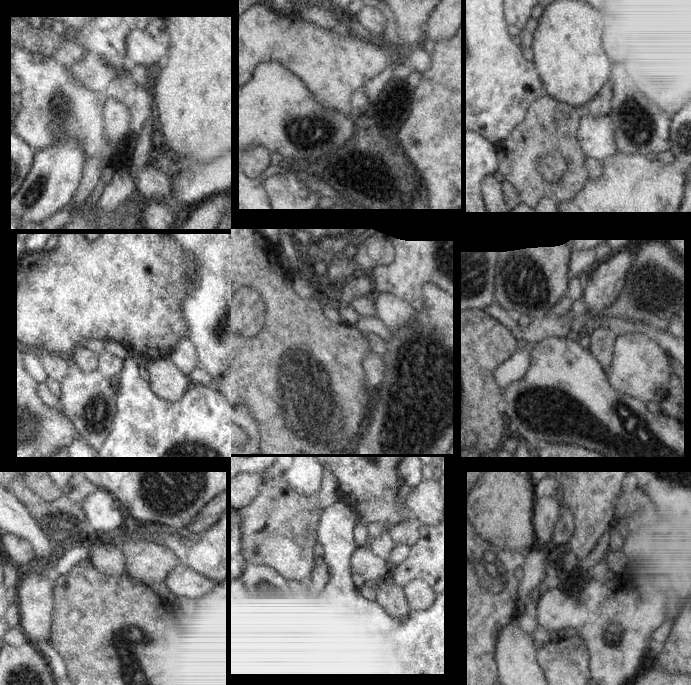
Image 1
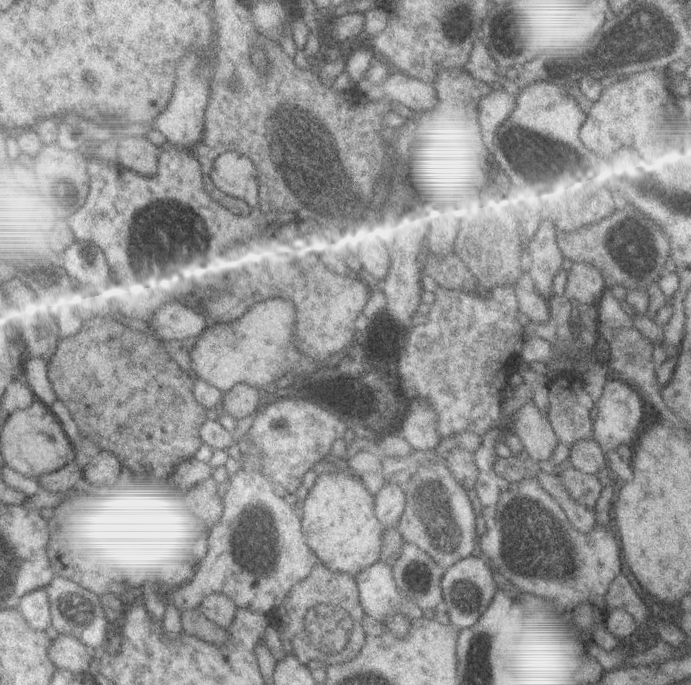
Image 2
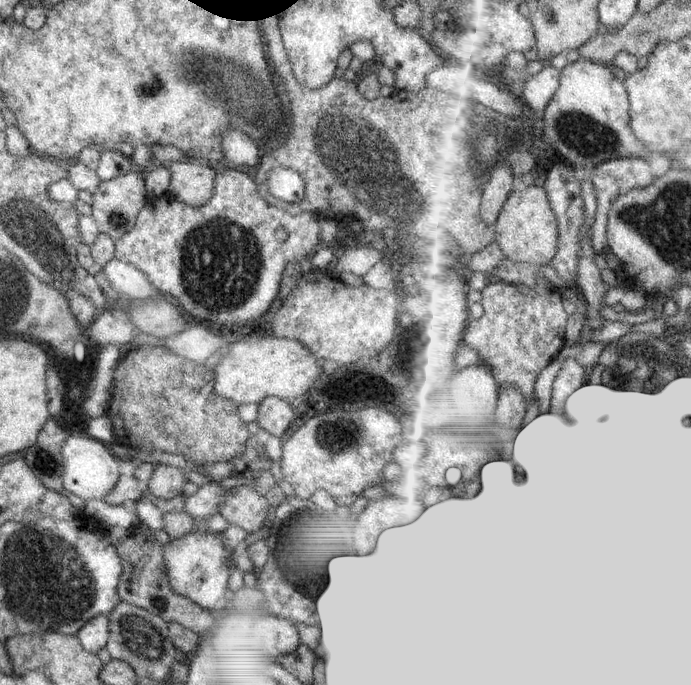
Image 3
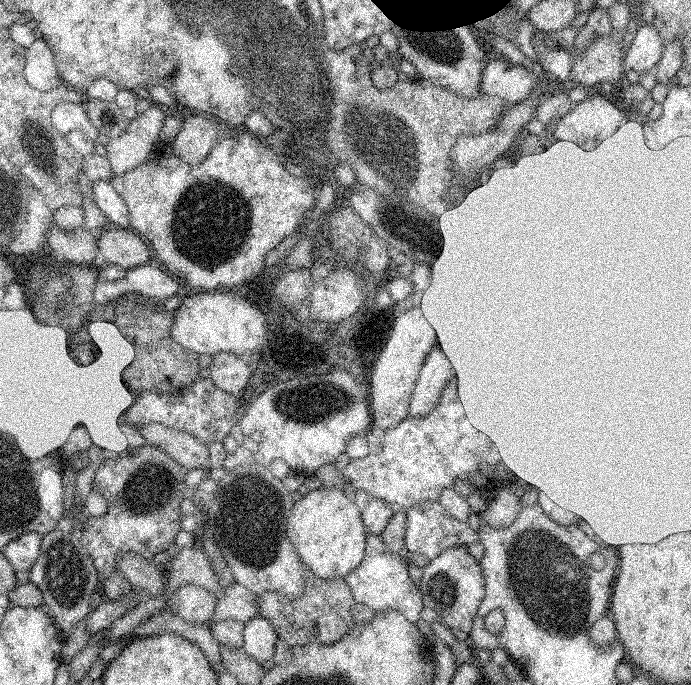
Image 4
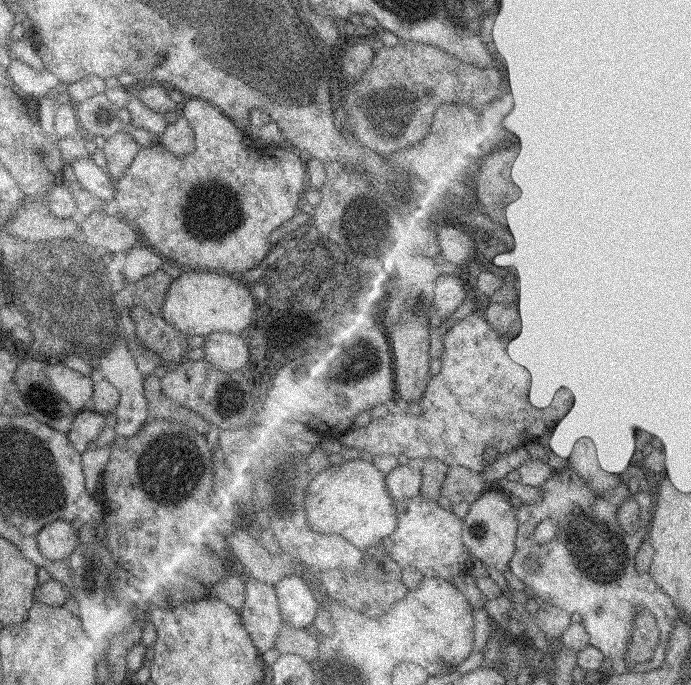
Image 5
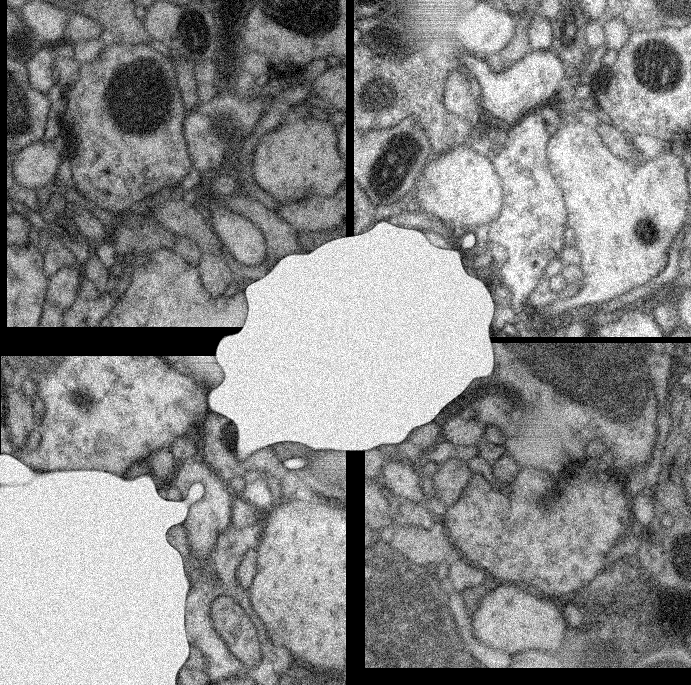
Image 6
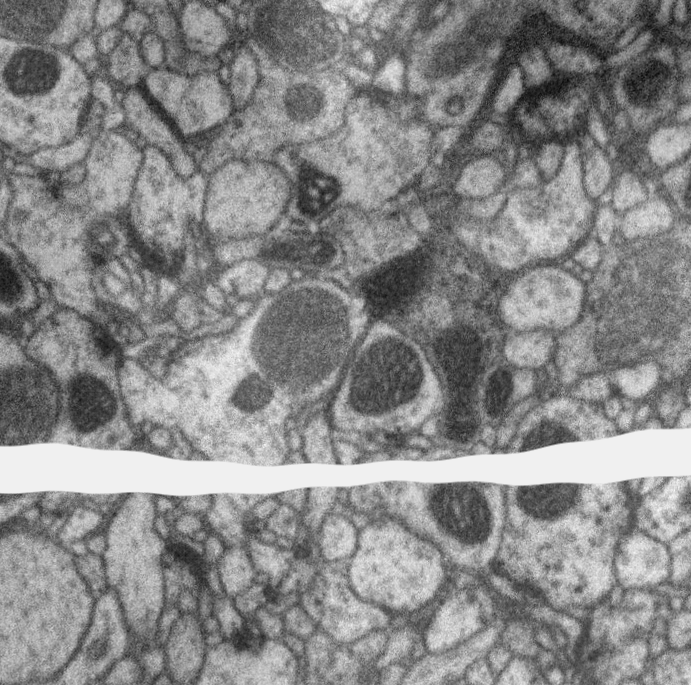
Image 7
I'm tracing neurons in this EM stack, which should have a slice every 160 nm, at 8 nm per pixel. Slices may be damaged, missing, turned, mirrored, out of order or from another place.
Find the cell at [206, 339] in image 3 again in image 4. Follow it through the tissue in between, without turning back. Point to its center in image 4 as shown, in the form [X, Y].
[149, 281]

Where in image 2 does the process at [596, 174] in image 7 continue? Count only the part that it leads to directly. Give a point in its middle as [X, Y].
[62, 177]

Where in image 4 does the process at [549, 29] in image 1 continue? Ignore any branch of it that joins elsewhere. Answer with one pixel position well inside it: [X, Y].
[330, 531]

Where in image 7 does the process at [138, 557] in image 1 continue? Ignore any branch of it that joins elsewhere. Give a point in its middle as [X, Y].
[649, 219]

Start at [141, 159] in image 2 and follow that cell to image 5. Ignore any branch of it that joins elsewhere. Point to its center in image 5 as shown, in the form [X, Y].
[179, 137]

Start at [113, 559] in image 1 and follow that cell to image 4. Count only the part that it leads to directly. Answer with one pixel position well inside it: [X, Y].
[78, 247]

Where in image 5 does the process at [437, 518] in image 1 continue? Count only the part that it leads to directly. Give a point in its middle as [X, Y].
[161, 408]

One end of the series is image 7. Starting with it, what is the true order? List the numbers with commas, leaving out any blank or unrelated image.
7, 6, 5, 4, 3, 2, 1

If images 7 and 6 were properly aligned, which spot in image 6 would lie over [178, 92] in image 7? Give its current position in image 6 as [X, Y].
[520, 85]

